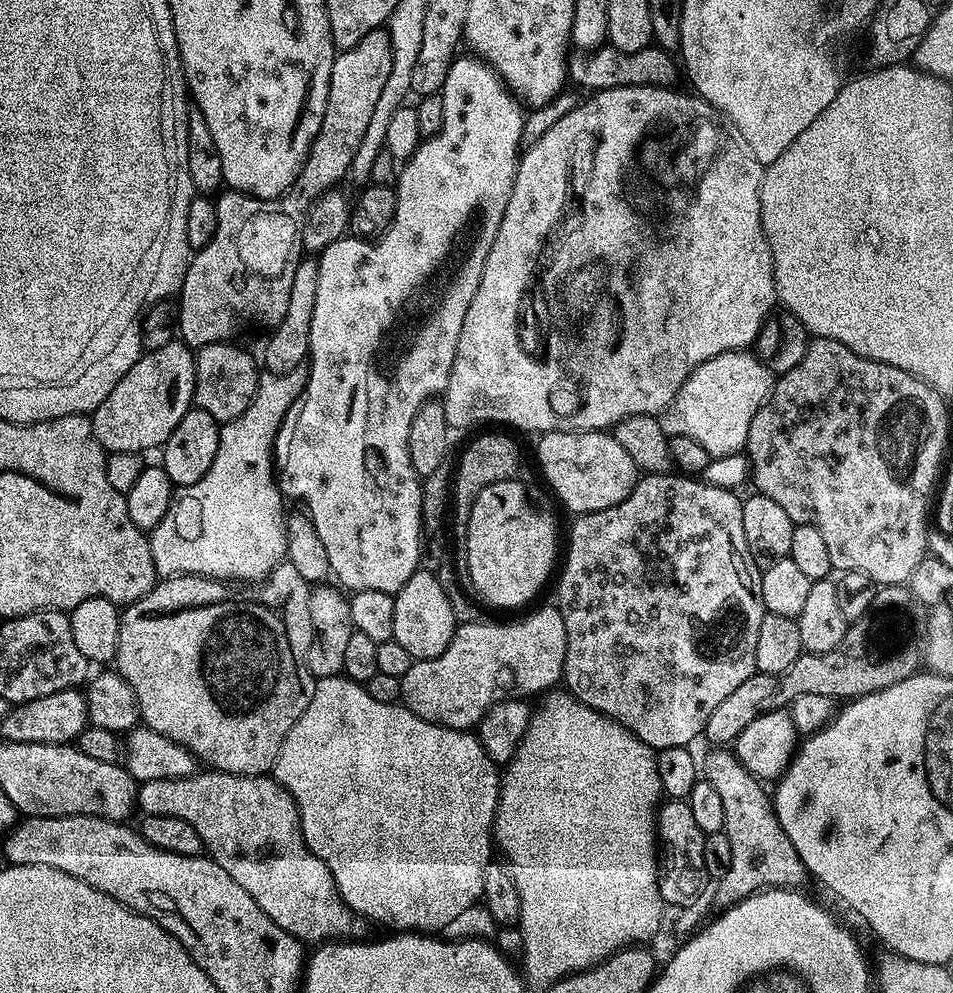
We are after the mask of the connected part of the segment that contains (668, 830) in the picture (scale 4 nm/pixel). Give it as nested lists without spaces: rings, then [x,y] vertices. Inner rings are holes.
[[[665,799],[659,805],[654,816],[654,836],[660,843],[658,887],[660,899],[665,905],[688,904],[691,900],[699,898],[700,891],[704,888],[704,880],[706,881],[704,859],[702,858],[705,835],[706,833],[702,830],[698,830],[698,822],[694,822],[694,816],[690,814],[687,800]]]

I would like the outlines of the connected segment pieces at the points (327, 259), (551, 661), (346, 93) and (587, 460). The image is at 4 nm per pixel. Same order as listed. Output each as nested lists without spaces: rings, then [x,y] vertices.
[[[453,59],[452,64],[449,65],[444,87],[439,93],[444,107],[444,125],[436,135],[427,137],[416,152],[403,161],[399,169],[394,185],[396,213],[392,219],[392,227],[377,240],[343,238],[335,241],[318,258],[320,273],[316,283],[314,318],[310,318],[310,338],[308,339],[307,363],[312,364],[312,369],[307,369],[306,372],[306,383],[302,389],[302,396],[305,396],[304,405],[301,406],[300,413],[298,413],[299,408],[295,413],[296,425],[292,428],[292,437],[289,438],[288,449],[284,452],[284,465],[281,468],[279,465],[278,476],[283,483],[285,480],[288,484],[294,484],[297,494],[304,499],[305,506],[303,507],[316,528],[320,547],[328,559],[331,575],[333,577],[336,575],[345,584],[343,587],[352,592],[378,590],[395,594],[421,567],[422,484],[416,471],[412,469],[412,459],[408,453],[410,426],[421,404],[440,394],[436,392],[445,391],[448,388],[448,372],[452,368],[458,346],[458,334],[462,334],[462,322],[466,318],[466,310],[480,285],[484,263],[490,254],[494,238],[498,234],[498,226],[504,217],[504,211],[512,193],[512,181],[516,175],[518,163],[516,147],[522,144],[526,121],[525,109],[504,87],[500,77],[482,60],[460,59]]]
[[[555,606],[544,608],[537,616],[528,616],[517,624],[461,623],[447,650],[429,660],[415,661],[404,676],[399,677],[399,699],[405,708],[431,724],[443,724],[446,728],[457,730],[472,730],[481,723],[486,710],[497,699],[496,691],[504,692],[511,684],[520,683],[528,692],[547,693],[555,685],[552,683],[559,676],[561,679],[564,672],[564,645],[560,610]]]
[[[380,28],[372,29],[366,38],[333,59],[322,126],[312,139],[308,155],[316,156],[316,160],[312,160],[312,164],[316,164],[316,172],[328,172],[328,180],[335,184],[342,181],[344,175],[347,177],[351,173],[354,154],[358,154],[358,146],[369,125],[370,114],[377,105],[378,96],[386,84],[391,64],[392,41],[387,31]]]
[[[553,430],[545,432],[536,444],[536,460],[544,471],[550,487],[556,491],[556,496],[572,511],[572,514],[597,512],[606,510],[618,502],[622,502],[632,493],[632,488],[638,479],[636,463],[618,446],[615,435],[604,430]]]

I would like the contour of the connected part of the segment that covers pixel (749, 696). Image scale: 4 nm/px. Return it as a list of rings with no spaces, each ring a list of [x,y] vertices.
[[[877,587],[872,594],[871,608],[849,623],[842,642],[838,642],[834,650],[804,652],[779,676],[753,672],[742,686],[737,686],[714,706],[714,712],[704,724],[703,735],[708,736],[713,745],[722,746],[735,741],[754,718],[783,709],[798,694],[855,698],[908,680],[916,668],[911,652],[915,648],[917,651],[918,640],[912,637],[912,612],[907,604],[910,604],[910,594],[905,587]]]

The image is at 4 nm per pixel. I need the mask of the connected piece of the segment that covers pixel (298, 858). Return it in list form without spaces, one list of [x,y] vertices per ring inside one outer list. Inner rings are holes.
[[[196,770],[186,777],[162,777],[139,785],[136,803],[144,816],[177,816],[182,822],[190,822],[198,830],[203,851],[211,860],[271,918],[282,930],[298,941],[319,946],[325,942],[340,942],[356,928],[358,917],[340,899],[332,875],[314,853],[304,845],[300,833],[300,812],[292,795],[280,785],[280,781],[268,774],[236,776],[232,772]]]

